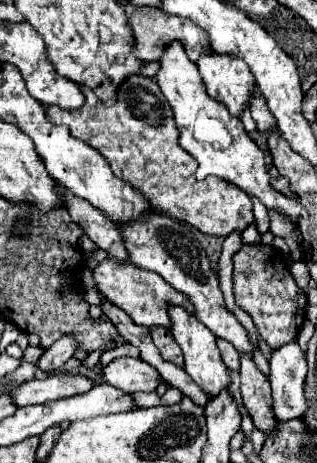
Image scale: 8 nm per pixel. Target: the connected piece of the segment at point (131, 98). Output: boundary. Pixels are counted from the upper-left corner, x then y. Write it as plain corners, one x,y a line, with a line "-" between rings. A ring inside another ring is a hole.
140,74
130,76
118,90
118,100
112,106
104,106
88,88
82,88
82,92
86,102
80,110
68,112
62,108
48,108
48,120
52,124
66,124
72,136
98,150
108,160
114,176
140,190
156,212
188,222
204,234
222,238
234,230
244,232
254,222
252,200
248,194
240,192
240,188
232,188
216,176
196,180
196,160
180,148
172,108
156,80

